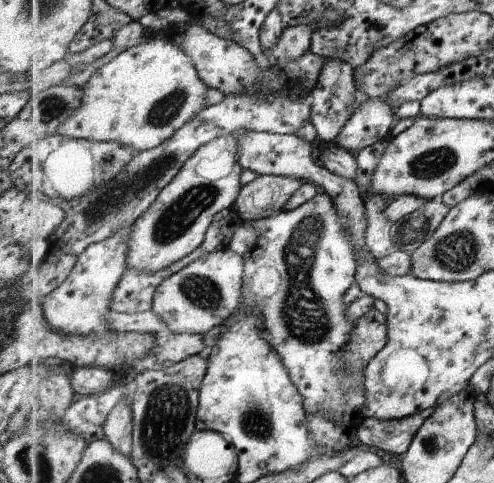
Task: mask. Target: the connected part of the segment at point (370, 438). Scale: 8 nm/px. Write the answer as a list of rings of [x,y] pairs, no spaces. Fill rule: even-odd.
[[[425,410],[402,419],[379,420],[366,417],[357,425],[357,436],[361,445],[366,448],[378,448],[381,453],[406,453],[417,432],[431,415]]]

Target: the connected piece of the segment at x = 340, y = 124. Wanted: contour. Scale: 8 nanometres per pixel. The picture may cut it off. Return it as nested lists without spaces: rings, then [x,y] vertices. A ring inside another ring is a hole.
[[[327,56],[325,60],[327,60],[327,64],[321,70],[319,82],[311,91],[311,121],[317,127],[319,137],[325,140],[325,142],[332,143],[340,135],[348,120],[352,118],[354,109],[357,106],[355,105],[357,87],[354,79],[355,69],[349,62],[343,62],[337,56]]]

